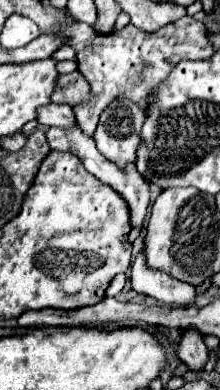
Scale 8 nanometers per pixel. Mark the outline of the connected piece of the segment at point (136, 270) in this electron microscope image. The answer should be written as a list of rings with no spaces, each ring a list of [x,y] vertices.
[[[144,248],[136,254],[130,282],[132,282],[132,290],[136,290],[138,294],[148,294],[164,304],[184,306],[184,304],[194,302],[194,296],[196,296],[194,286],[168,276],[168,272],[148,268]]]

